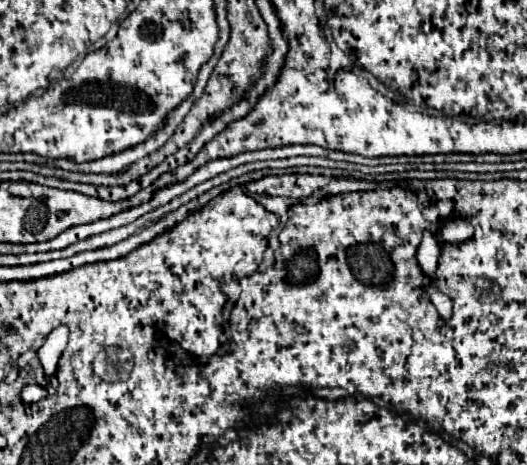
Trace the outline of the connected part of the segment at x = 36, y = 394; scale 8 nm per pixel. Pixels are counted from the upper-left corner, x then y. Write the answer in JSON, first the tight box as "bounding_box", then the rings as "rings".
{"bounding_box":[21,384,47,406],"rings":[[[29,384],[29,386],[25,386],[25,388],[21,390],[21,402],[27,406],[27,404],[31,404],[33,400],[41,400],[41,398],[46,395],[47,390],[45,388],[41,388],[41,386],[37,386],[37,384]]]}

